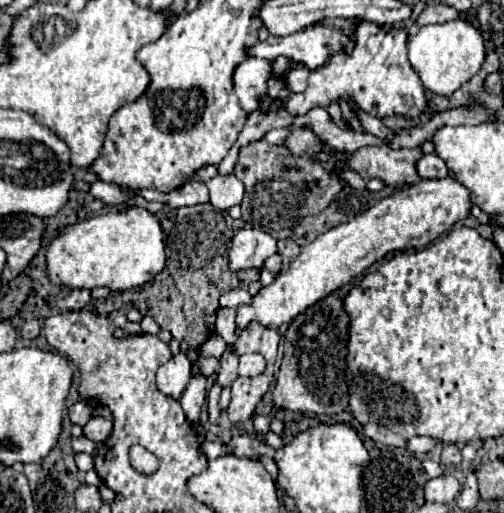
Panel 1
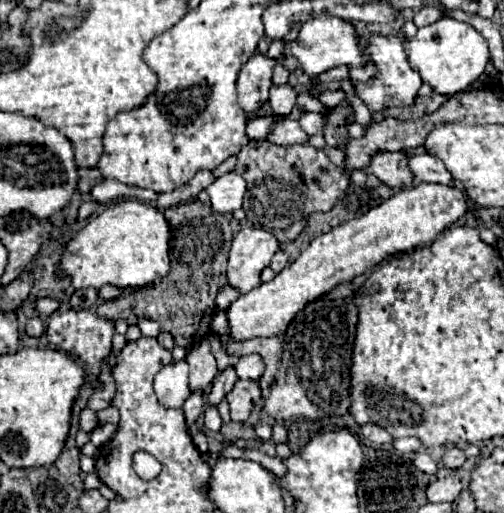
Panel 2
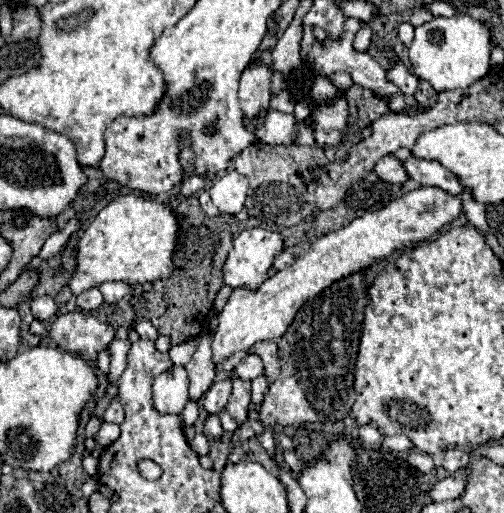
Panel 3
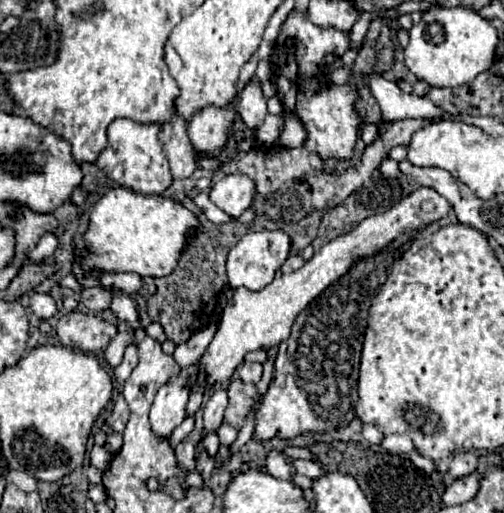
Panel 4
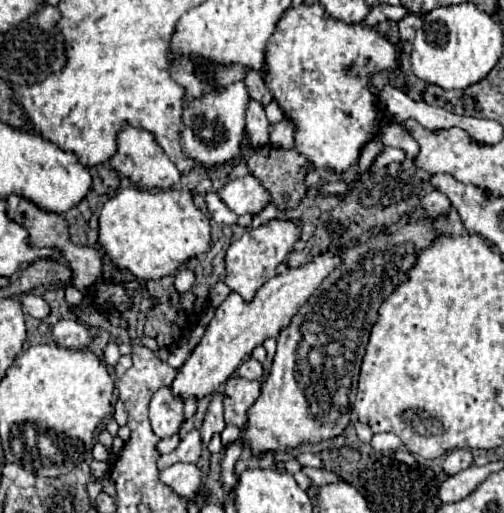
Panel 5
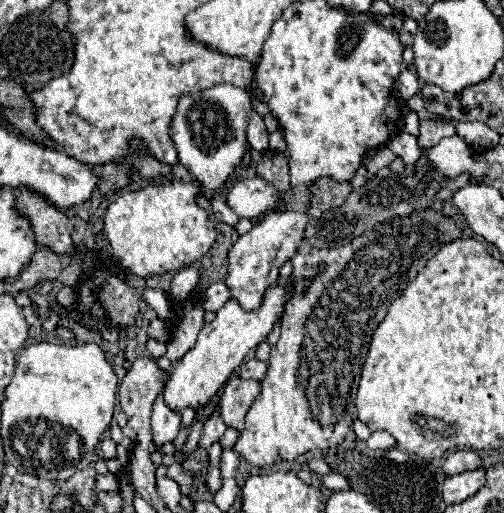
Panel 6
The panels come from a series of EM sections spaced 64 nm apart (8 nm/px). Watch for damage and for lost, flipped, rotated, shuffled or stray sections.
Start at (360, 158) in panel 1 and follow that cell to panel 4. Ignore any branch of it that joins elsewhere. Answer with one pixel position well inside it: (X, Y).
(389, 169)

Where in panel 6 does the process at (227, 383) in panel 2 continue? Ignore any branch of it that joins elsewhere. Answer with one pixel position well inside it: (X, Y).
(212, 431)

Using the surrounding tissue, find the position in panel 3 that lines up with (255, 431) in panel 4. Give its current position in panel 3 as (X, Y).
(255, 426)

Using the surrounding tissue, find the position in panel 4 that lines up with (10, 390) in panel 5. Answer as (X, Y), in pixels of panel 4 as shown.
(15, 393)

